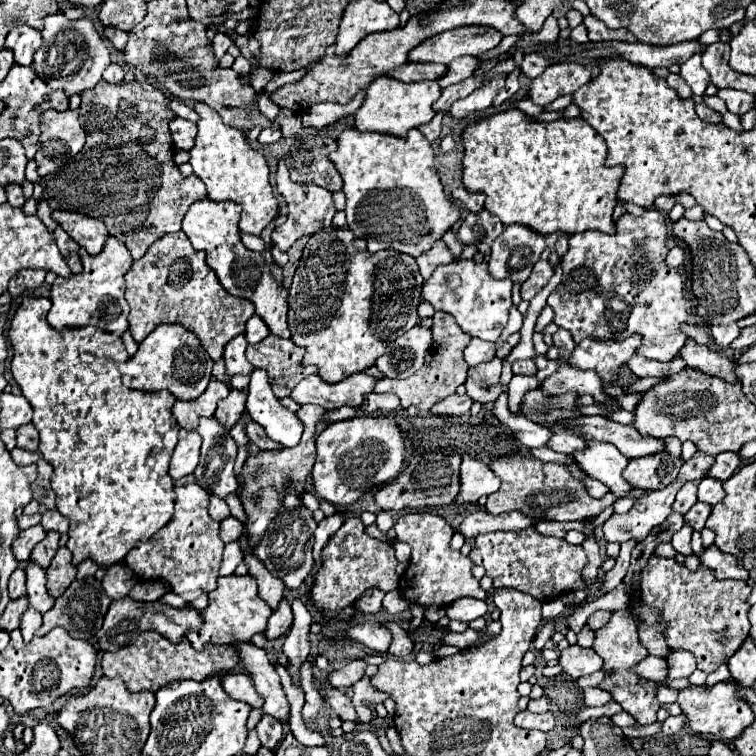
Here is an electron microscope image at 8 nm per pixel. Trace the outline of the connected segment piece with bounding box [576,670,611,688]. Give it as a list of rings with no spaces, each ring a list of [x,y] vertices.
[[[599,670],[590,675],[580,677],[576,680],[576,682],[580,688],[597,687],[606,677],[610,675],[611,674],[603,670]]]

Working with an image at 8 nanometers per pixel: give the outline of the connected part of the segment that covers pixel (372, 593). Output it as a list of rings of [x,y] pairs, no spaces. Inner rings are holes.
[[[368,588],[356,602],[356,610],[360,612],[366,612],[366,614],[378,614],[380,608],[382,608],[382,598],[384,598],[384,592],[378,590],[378,588]]]

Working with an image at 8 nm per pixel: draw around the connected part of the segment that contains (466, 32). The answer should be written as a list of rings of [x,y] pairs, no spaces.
[[[462,26],[458,30],[448,30],[428,38],[408,54],[408,60],[450,64],[454,58],[466,54],[480,56],[496,48],[500,40],[502,34],[490,26]]]

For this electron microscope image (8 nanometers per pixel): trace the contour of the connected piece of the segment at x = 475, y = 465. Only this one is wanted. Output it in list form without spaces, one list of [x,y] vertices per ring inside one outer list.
[[[462,456],[460,464],[460,492],[454,500],[454,506],[464,502],[476,502],[480,496],[488,496],[500,488],[498,476],[480,460]]]

